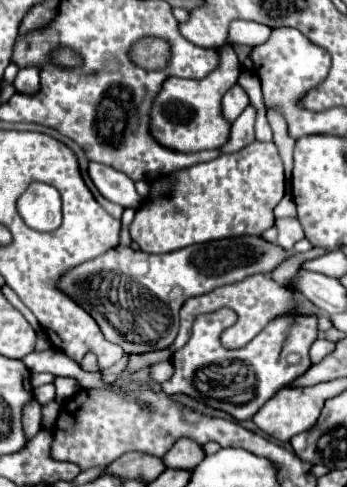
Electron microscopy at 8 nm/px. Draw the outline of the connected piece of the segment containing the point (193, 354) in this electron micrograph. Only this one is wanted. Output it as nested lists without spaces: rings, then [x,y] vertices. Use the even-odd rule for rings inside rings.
[[[218,309],[214,313],[196,317],[192,327],[192,337],[180,349],[172,363],[172,379],[162,383],[168,395],[186,393],[198,401],[204,401],[216,409],[230,413],[234,419],[244,421],[254,417],[254,413],[284,385],[292,383],[312,365],[308,349],[318,337],[316,317],[280,317],[270,321],[264,331],[260,331],[244,349],[226,349],[220,343],[224,329],[234,325],[232,309]]]

